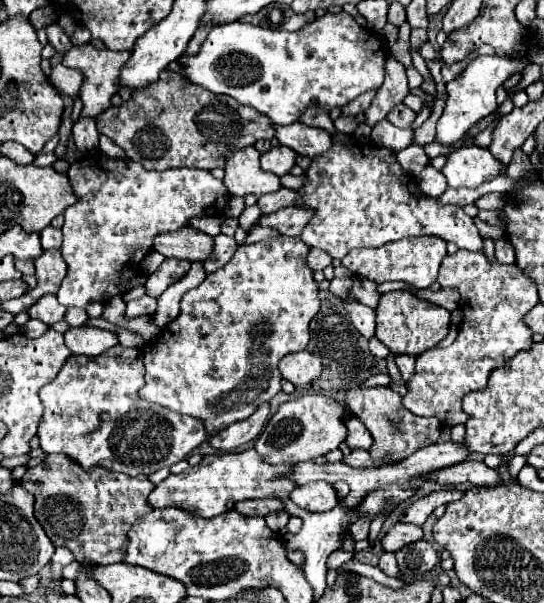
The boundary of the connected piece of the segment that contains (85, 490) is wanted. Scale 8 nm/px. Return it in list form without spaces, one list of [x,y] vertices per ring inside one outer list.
[[[49,454],[41,464],[27,470],[21,480],[21,486],[35,496],[35,518],[43,526],[45,534],[55,546],[65,546],[75,554],[75,560],[81,564],[113,564],[125,560],[127,532],[129,526],[143,514],[149,514],[153,508],[149,504],[149,494],[155,484],[147,478],[131,478],[125,474],[115,474],[105,468],[83,470],[67,454]]]

